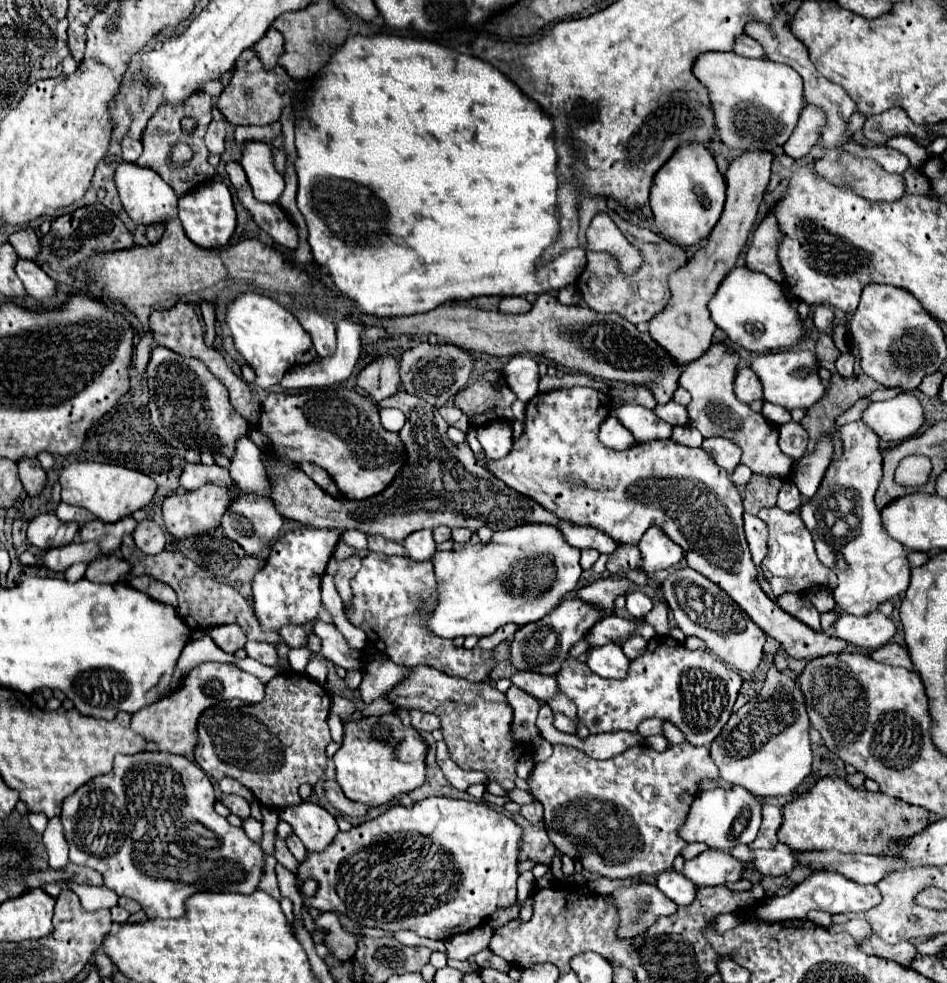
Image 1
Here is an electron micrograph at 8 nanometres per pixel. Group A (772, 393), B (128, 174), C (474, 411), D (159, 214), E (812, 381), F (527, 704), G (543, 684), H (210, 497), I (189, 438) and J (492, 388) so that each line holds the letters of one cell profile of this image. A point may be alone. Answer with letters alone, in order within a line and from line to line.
A E
B D
C J
F
G
H
I

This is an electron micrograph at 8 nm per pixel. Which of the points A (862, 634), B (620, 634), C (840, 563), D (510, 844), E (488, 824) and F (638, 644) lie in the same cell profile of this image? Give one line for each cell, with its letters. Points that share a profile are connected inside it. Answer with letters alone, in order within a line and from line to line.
A
B
C
D E
F

